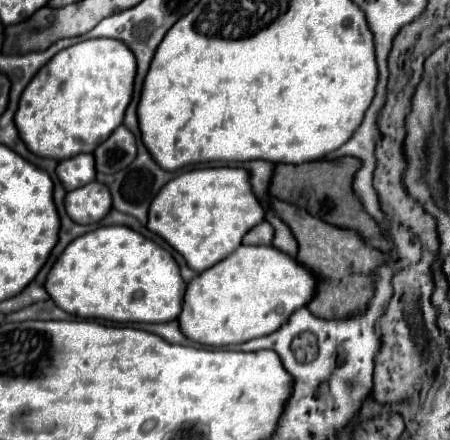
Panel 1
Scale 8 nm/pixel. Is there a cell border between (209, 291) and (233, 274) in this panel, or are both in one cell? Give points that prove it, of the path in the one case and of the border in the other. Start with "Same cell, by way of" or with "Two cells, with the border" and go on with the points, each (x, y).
Same cell, by way of (222, 293), (226, 275)

